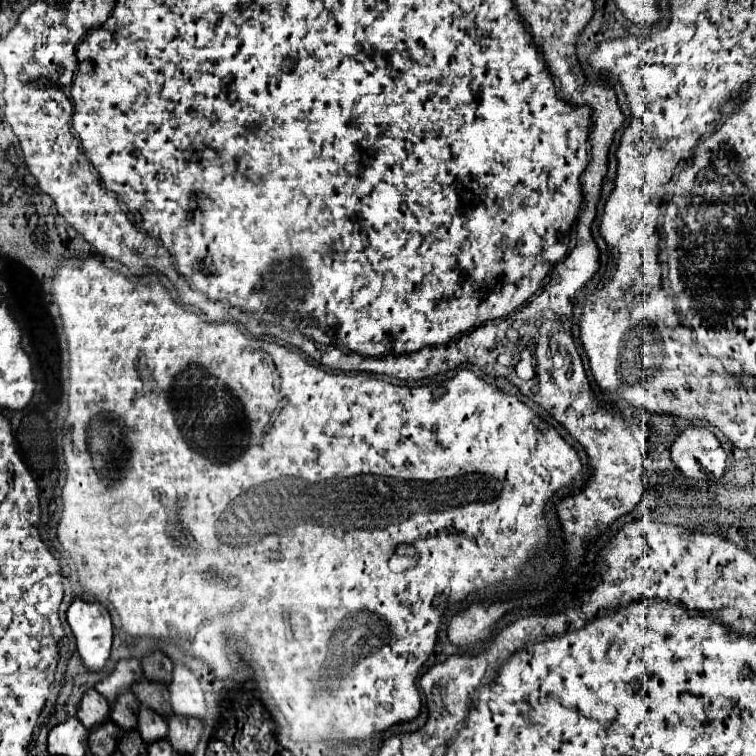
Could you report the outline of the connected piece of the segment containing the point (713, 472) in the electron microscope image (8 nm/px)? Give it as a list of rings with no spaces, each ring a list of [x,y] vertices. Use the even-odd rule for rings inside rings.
[[[685,429],[673,441],[673,463],[691,479],[721,479],[727,455],[709,429]]]

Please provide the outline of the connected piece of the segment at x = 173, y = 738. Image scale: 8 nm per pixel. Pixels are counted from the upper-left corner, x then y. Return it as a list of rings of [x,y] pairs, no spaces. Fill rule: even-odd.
[[[171,715],[171,717],[167,717],[167,725],[169,725],[167,741],[171,743],[171,747],[177,753],[191,753],[197,747],[199,735],[203,731],[201,721]]]

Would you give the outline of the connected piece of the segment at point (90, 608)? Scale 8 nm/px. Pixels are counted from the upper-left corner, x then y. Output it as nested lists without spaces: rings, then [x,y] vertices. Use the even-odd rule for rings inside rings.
[[[75,597],[67,609],[67,621],[77,639],[77,651],[89,671],[101,671],[109,659],[113,625],[111,615],[101,603],[85,603]]]

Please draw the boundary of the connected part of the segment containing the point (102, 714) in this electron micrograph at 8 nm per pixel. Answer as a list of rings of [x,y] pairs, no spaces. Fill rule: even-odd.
[[[89,689],[79,703],[77,717],[87,729],[93,729],[101,725],[101,721],[109,719],[109,701],[105,701],[105,697],[101,697],[95,689]]]

